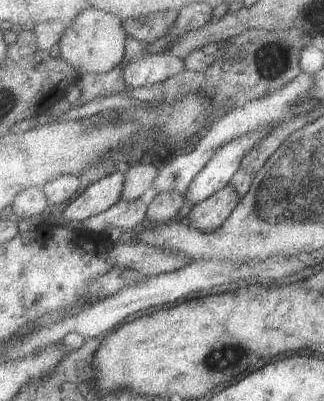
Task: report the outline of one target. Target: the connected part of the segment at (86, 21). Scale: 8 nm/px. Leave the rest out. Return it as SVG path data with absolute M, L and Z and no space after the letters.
M88 8L69 25L59 42L59 48L61 56L78 70L79 76L89 73L103 74L112 71L126 59L128 35L119 15Z

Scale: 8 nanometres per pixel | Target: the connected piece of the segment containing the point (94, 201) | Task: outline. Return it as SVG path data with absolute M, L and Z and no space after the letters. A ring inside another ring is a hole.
M123 171L101 178L93 183L62 212L61 218L67 225L79 226L92 216L104 213L123 200L126 176Z

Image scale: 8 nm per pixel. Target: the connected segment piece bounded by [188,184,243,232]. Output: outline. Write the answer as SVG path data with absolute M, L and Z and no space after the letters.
M229 184L210 196L205 202L189 206L190 224L203 232L219 230L238 208L242 198L240 192Z

